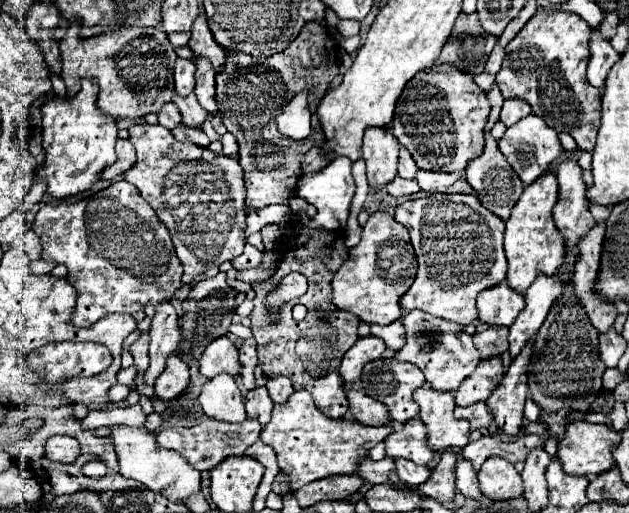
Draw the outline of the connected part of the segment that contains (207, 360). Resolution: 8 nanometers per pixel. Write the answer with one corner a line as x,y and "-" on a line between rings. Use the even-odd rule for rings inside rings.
216,338
212,340
206,350
200,356
200,372
206,378
214,378
214,374
228,372
228,374
240,374
240,362
238,362
238,350
228,338

